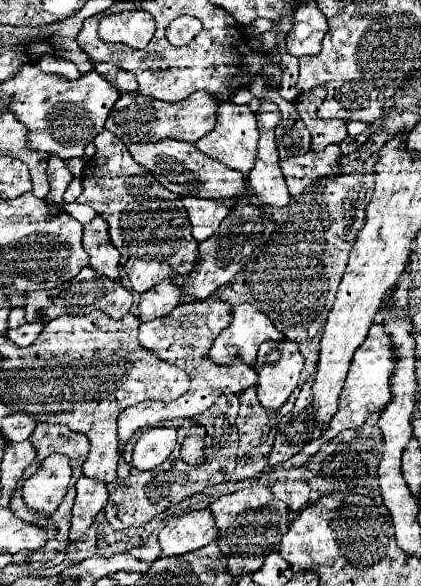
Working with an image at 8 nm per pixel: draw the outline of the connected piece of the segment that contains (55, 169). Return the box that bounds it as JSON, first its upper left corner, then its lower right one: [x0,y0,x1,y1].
[46,155,72,205]

